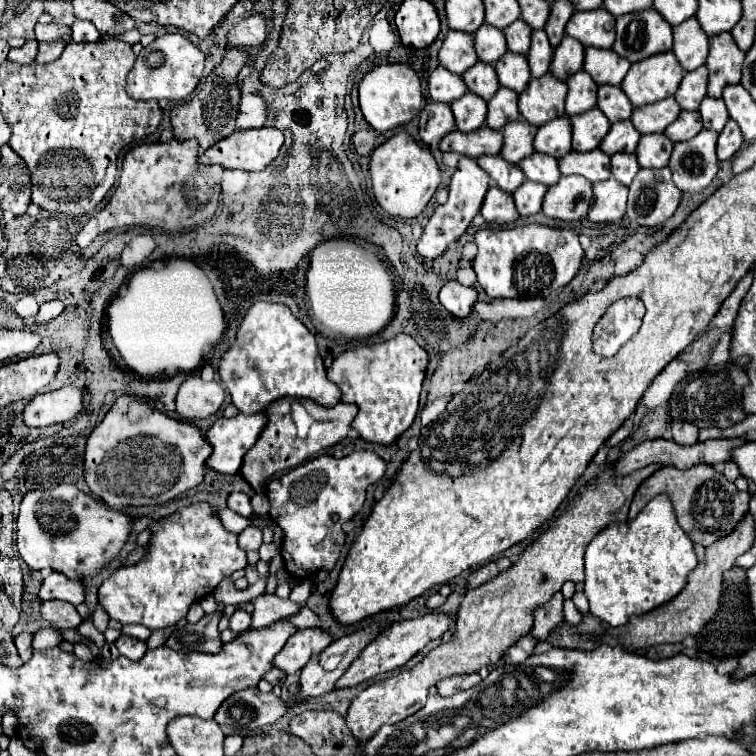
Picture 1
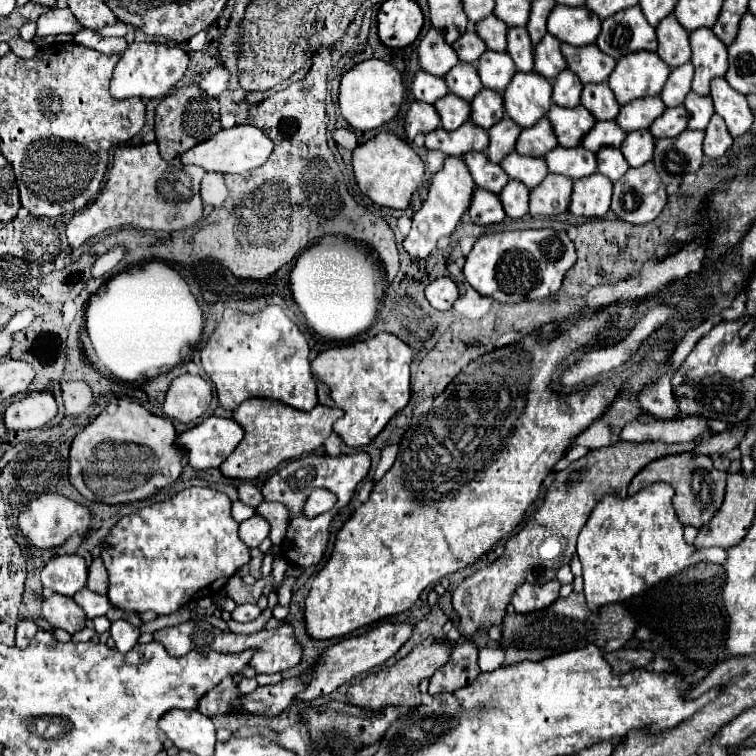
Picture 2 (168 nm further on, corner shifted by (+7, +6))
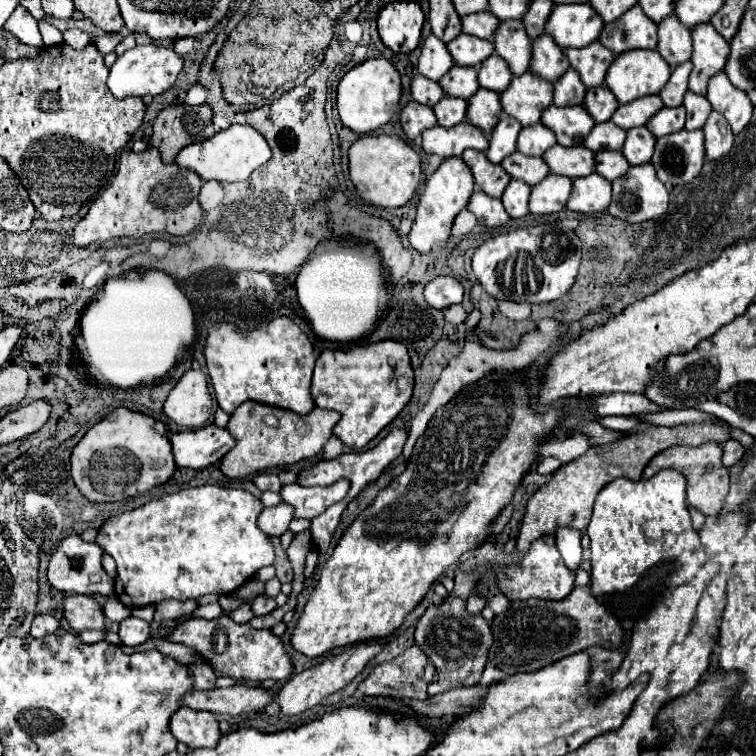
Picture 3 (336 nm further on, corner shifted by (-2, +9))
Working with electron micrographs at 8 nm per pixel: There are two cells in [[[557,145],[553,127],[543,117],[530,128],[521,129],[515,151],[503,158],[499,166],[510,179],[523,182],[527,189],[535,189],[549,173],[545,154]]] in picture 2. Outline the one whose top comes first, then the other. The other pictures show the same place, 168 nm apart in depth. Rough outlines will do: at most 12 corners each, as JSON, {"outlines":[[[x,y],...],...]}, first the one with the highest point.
{"outlines":[[[546,117],[521,129],[515,151],[541,158],[558,145]],[[516,151],[499,166],[510,179],[535,189],[549,173],[544,157]]]}

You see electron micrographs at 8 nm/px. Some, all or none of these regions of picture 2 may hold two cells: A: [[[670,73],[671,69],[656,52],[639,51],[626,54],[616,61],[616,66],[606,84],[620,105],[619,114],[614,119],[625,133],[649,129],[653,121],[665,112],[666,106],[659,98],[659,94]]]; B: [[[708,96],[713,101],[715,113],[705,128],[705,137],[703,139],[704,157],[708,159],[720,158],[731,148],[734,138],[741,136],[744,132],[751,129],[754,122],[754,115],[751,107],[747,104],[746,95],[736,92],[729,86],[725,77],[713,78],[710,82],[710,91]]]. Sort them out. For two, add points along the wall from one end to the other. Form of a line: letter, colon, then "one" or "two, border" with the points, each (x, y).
A: two, border (658, 95), (645, 95), (620, 106)
B: two, border (715, 113), (723, 120), (728, 133), (733, 139)

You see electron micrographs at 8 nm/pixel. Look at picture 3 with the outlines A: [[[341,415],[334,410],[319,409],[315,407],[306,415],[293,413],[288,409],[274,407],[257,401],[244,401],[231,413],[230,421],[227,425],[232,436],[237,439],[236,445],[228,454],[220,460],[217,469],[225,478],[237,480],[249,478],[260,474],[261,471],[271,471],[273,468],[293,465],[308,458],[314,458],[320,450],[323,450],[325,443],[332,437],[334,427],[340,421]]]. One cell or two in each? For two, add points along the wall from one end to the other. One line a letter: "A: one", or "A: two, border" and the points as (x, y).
A: one

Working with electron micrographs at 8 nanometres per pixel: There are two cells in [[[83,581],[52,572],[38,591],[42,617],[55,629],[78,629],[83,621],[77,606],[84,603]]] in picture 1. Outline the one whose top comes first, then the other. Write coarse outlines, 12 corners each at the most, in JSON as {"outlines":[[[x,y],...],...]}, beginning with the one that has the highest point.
{"outlines":[[[60,572],[43,579],[37,599],[77,607],[84,603],[83,581]],[[60,600],[40,602],[42,617],[55,629],[78,629],[77,607]]]}

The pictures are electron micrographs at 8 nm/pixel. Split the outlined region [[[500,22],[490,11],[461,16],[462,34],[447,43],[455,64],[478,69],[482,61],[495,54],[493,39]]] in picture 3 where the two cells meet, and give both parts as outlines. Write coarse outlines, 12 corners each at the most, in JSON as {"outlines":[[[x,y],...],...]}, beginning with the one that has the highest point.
{"outlines":[[[490,11],[461,16],[464,33],[493,42],[501,20]],[[464,32],[447,43],[455,64],[477,69],[493,42]]]}

